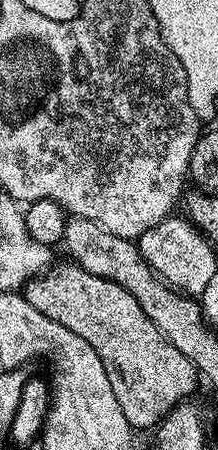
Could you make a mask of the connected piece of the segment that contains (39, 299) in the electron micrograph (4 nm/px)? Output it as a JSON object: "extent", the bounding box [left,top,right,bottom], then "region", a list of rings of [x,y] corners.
{"extent":[26,260,200,431],"region":[[[73,260],[65,261],[55,261],[26,283],[28,304],[48,316],[48,320],[56,320],[56,324],[64,324],[64,328],[76,332],[96,351],[104,372],[108,372],[116,401],[135,431],[157,427],[179,402],[191,397],[190,393],[200,383],[198,369],[144,316],[144,308],[140,308],[132,292],[124,292],[112,280],[92,276],[92,272],[80,268]]]}

